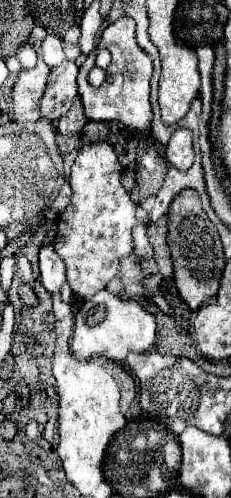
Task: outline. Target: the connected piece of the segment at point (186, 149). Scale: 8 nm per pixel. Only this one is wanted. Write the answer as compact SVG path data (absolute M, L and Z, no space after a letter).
M178 128L172 134L166 146L166 158L178 170L188 170L192 166L194 150L192 150L192 132L188 128Z

